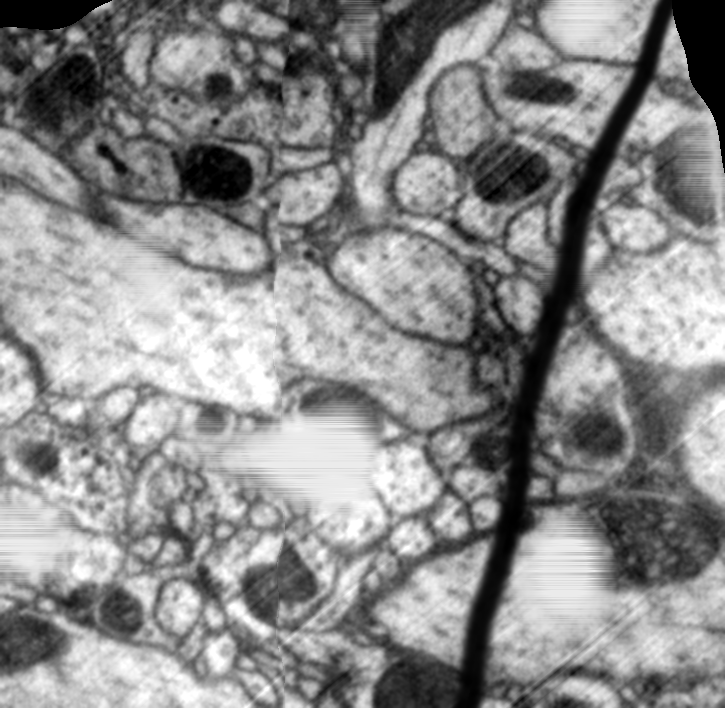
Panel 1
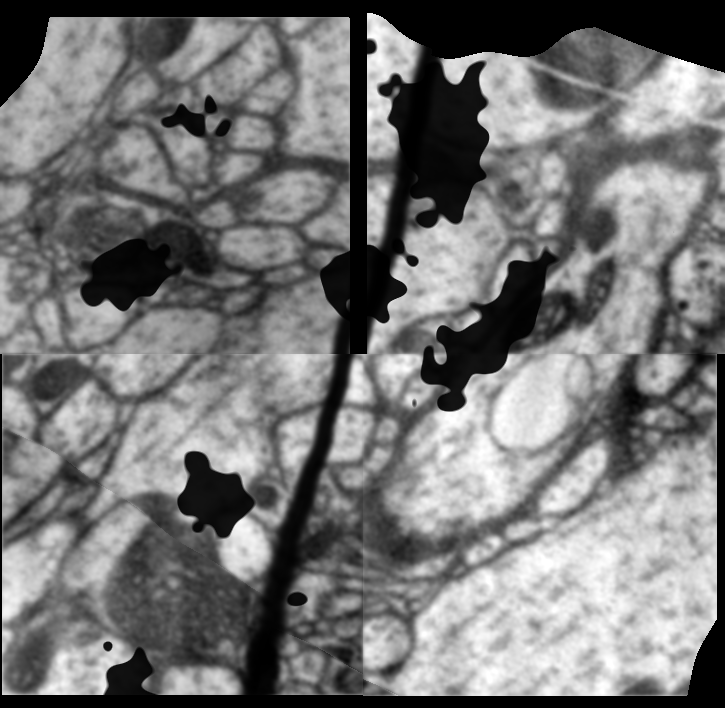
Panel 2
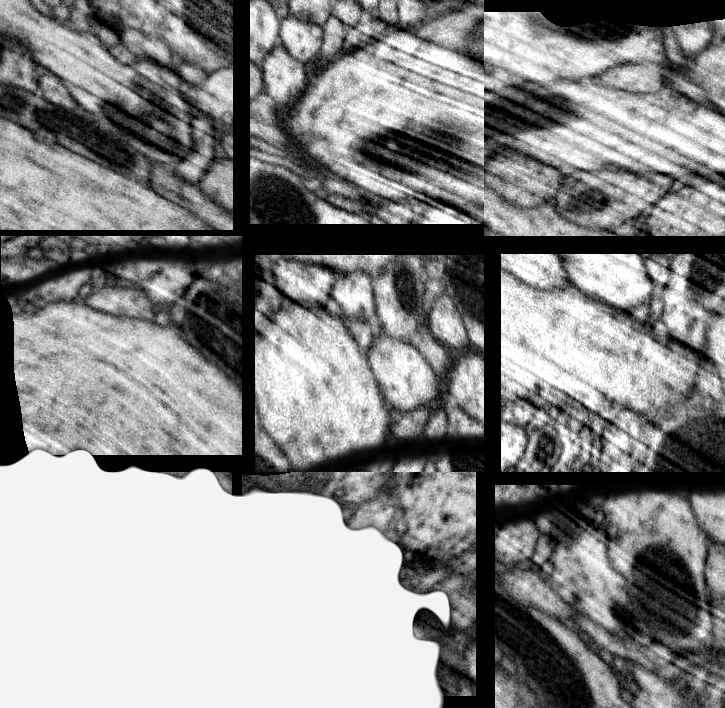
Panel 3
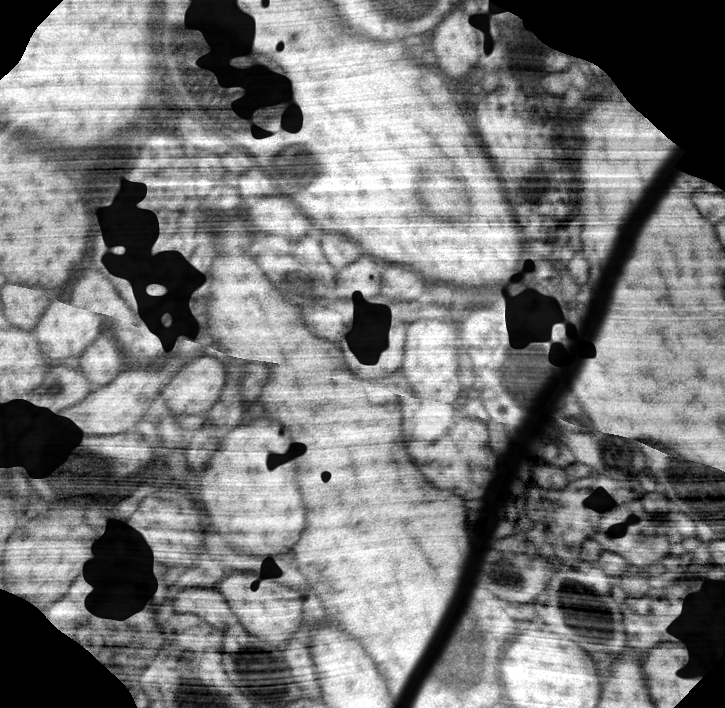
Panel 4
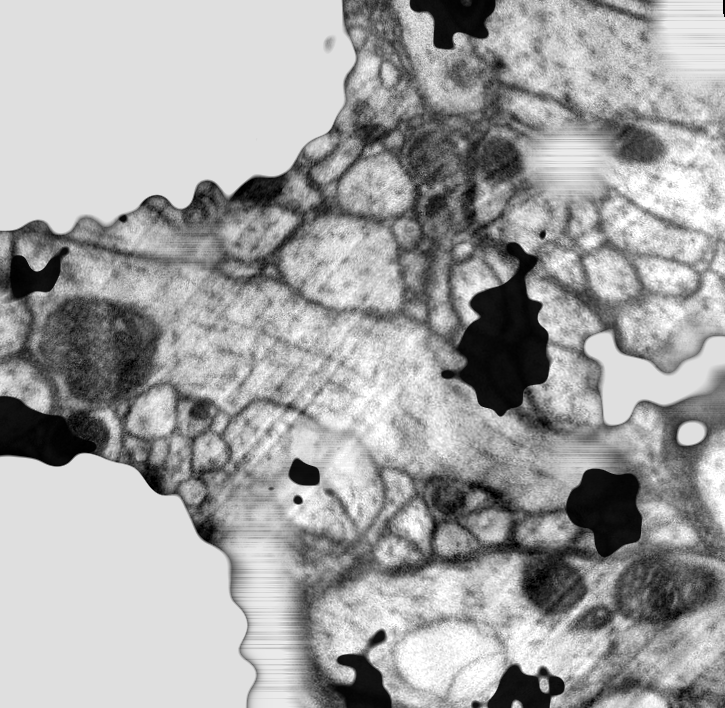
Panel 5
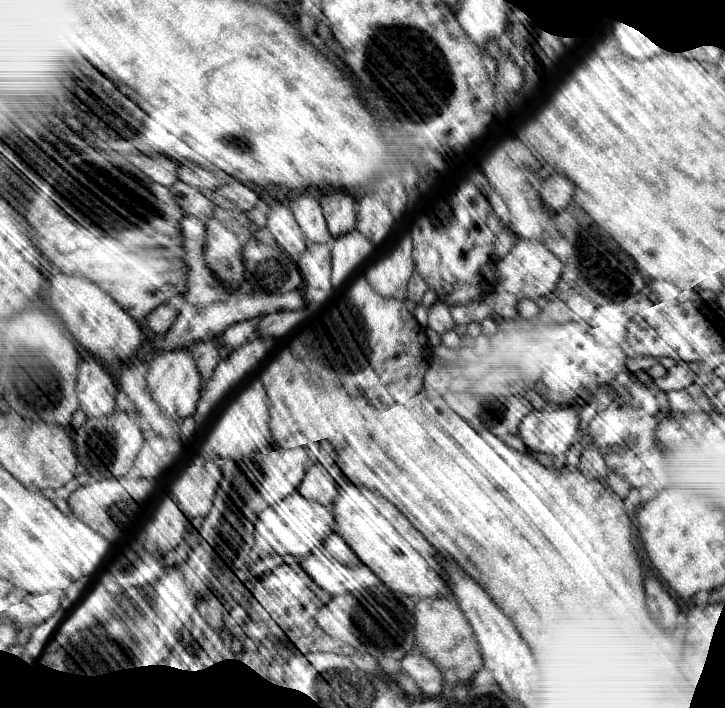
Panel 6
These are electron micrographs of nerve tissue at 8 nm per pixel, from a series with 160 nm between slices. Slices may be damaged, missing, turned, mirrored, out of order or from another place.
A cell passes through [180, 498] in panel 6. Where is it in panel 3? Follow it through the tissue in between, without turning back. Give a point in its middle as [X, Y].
[540, 229]

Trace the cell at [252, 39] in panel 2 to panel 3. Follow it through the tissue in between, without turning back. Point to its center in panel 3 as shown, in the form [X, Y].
[700, 213]

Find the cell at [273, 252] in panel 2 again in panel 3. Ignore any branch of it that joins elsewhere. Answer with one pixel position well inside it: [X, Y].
[405, 377]

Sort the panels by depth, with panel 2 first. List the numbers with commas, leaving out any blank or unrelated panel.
2, 5, 4, 1, 6, 3

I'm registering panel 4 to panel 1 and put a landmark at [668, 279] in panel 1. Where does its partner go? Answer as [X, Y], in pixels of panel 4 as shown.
[1, 217]

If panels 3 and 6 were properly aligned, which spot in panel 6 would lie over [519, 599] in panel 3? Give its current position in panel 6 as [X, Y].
[531, 215]

